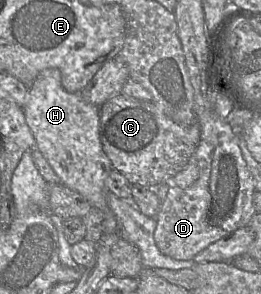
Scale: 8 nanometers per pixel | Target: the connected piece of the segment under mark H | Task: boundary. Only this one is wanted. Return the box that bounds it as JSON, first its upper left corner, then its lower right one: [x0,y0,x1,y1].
[23,68,118,235]

